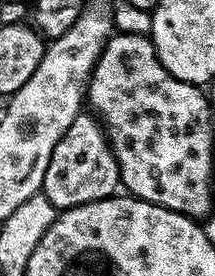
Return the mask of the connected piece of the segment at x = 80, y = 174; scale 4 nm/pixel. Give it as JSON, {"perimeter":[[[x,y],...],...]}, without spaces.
{"perimeter":[[[83,111],[78,114],[72,127],[64,131],[64,139],[56,143],[56,151],[52,151],[52,160],[48,162],[48,171],[44,171],[41,194],[61,211],[113,197],[119,189],[118,164],[114,152],[110,150],[106,130],[97,117]]]}

